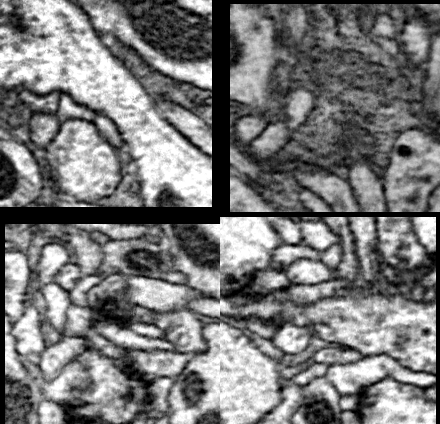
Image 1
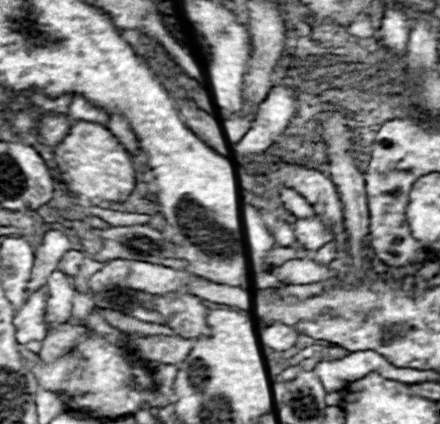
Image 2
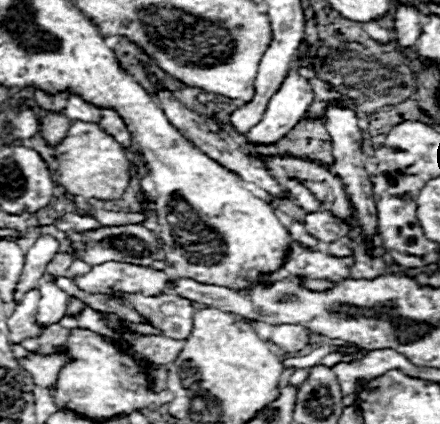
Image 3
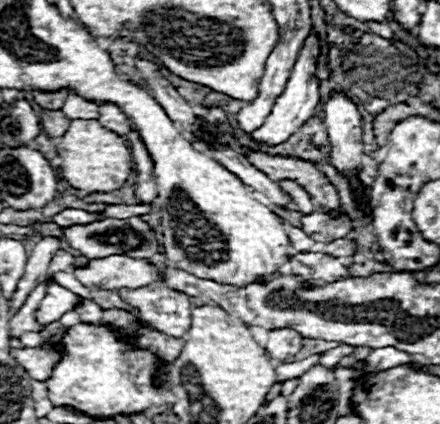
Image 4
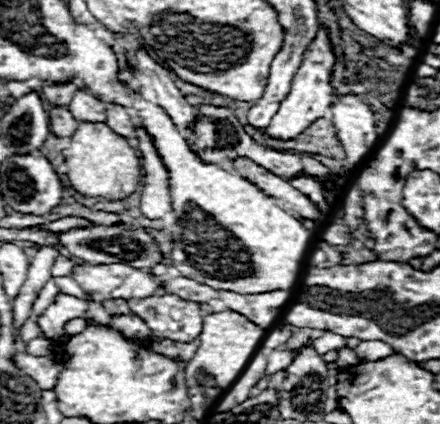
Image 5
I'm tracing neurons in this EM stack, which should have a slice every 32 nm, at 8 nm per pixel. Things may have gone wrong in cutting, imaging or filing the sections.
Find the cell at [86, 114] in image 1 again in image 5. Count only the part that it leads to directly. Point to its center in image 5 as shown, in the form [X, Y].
[84, 107]

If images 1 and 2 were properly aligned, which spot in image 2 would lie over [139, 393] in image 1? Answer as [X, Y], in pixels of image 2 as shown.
[143, 382]

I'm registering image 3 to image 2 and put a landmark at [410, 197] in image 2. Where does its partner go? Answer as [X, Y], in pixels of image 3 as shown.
[419, 201]

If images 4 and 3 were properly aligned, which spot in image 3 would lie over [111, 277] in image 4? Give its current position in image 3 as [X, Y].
[107, 281]

